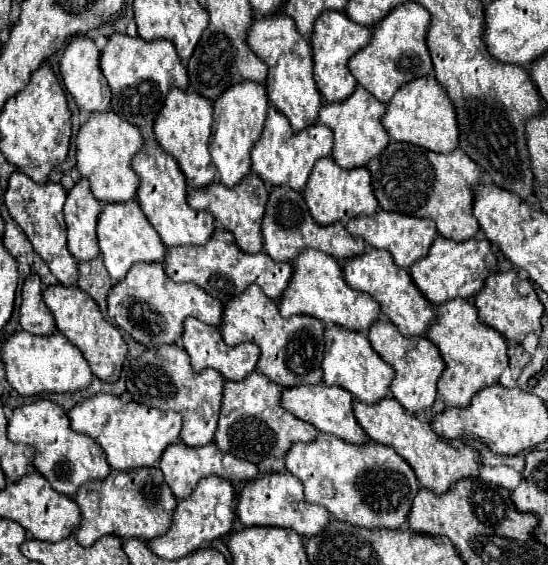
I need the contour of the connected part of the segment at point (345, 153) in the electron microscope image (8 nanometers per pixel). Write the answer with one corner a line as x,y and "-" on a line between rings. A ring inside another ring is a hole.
356,87
354,95
340,103
324,103
318,113
318,123
324,123
334,133
334,147
330,157
340,165
342,169
354,169
364,167
372,157
376,157
386,145
388,135
380,123
380,117
384,115
384,103
374,99
364,87

